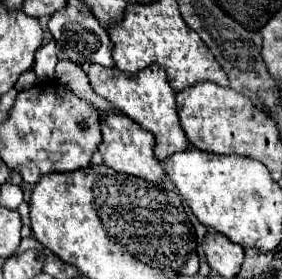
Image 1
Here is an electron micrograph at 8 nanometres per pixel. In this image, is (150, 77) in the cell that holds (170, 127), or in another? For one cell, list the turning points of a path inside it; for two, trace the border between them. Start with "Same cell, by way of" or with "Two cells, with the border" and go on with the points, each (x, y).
Same cell, by way of (169, 118), (157, 111)

